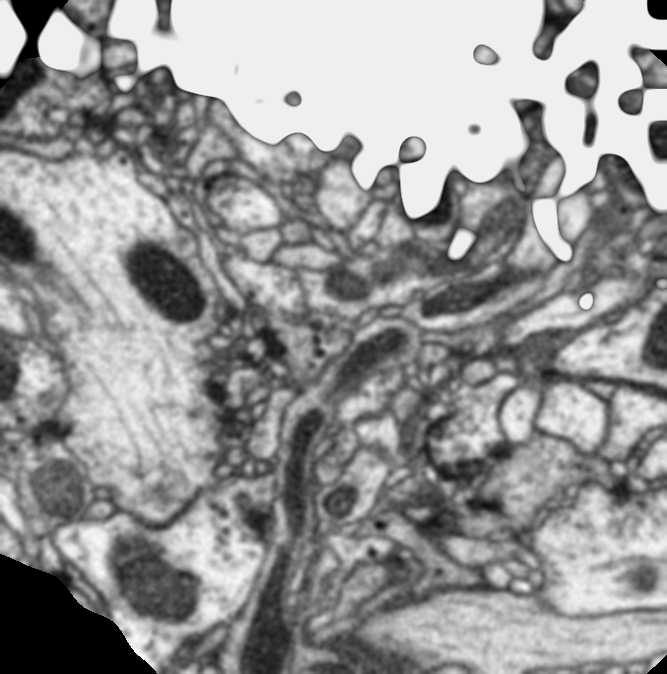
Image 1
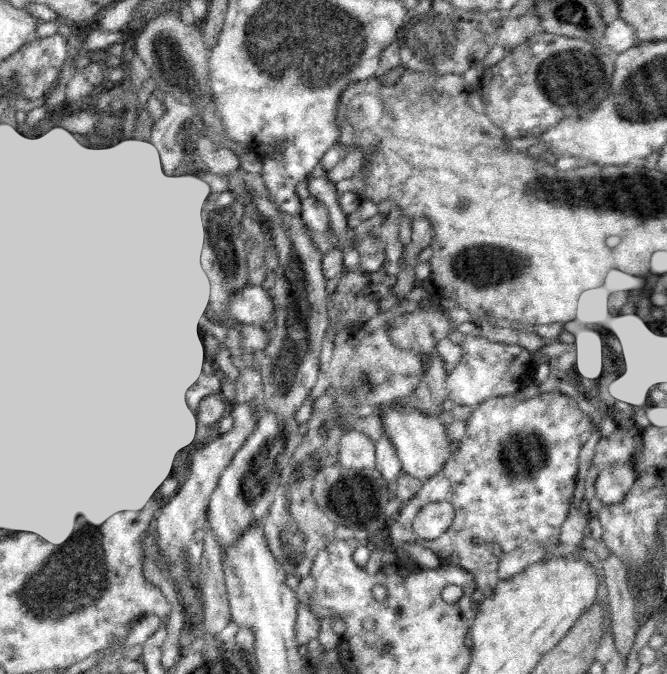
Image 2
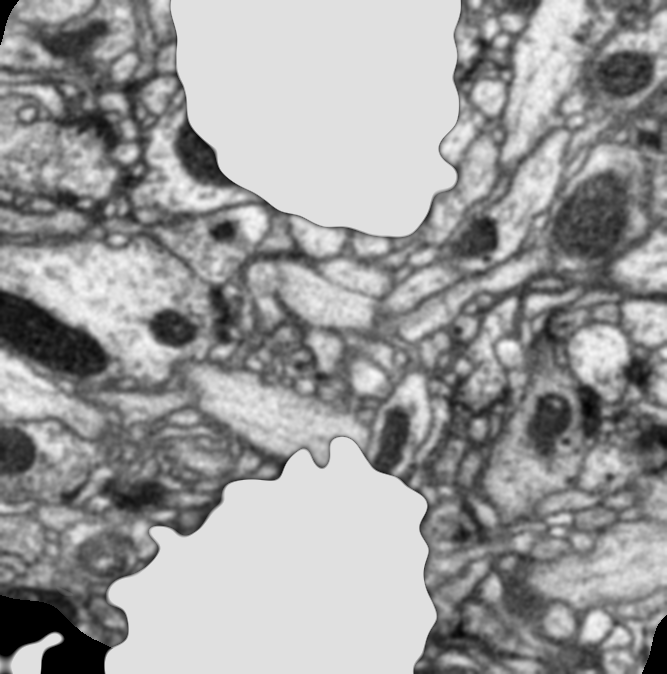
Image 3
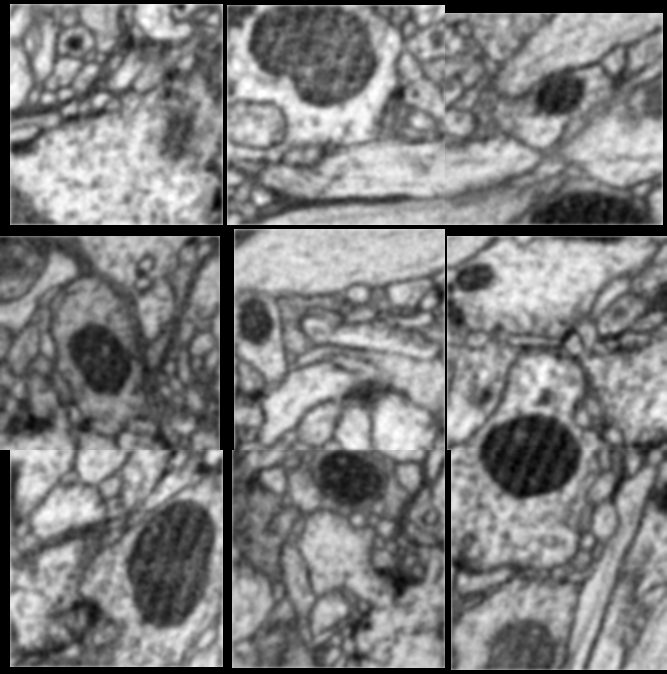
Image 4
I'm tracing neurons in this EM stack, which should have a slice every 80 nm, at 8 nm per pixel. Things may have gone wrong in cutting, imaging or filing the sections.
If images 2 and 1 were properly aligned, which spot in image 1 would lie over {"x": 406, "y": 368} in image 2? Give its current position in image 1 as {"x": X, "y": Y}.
{"x": 301, "y": 265}

